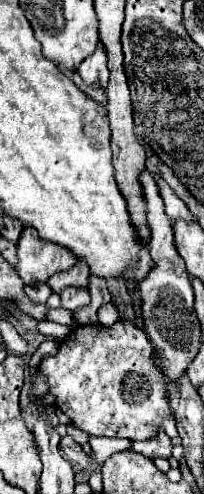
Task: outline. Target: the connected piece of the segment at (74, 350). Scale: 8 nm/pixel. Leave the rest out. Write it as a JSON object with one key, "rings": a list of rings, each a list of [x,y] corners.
{"rings":[[[118,320],[110,328],[102,324],[78,326],[70,332],[60,344],[58,352],[46,356],[40,362],[40,370],[46,374],[50,394],[56,396],[56,406],[70,418],[70,422],[90,436],[108,436],[108,438],[128,438],[128,440],[150,440],[156,436],[156,428],[162,426],[170,436],[172,444],[180,444],[174,416],[166,402],[164,378],[158,368],[152,364],[152,346],[146,334],[130,320]]]}

